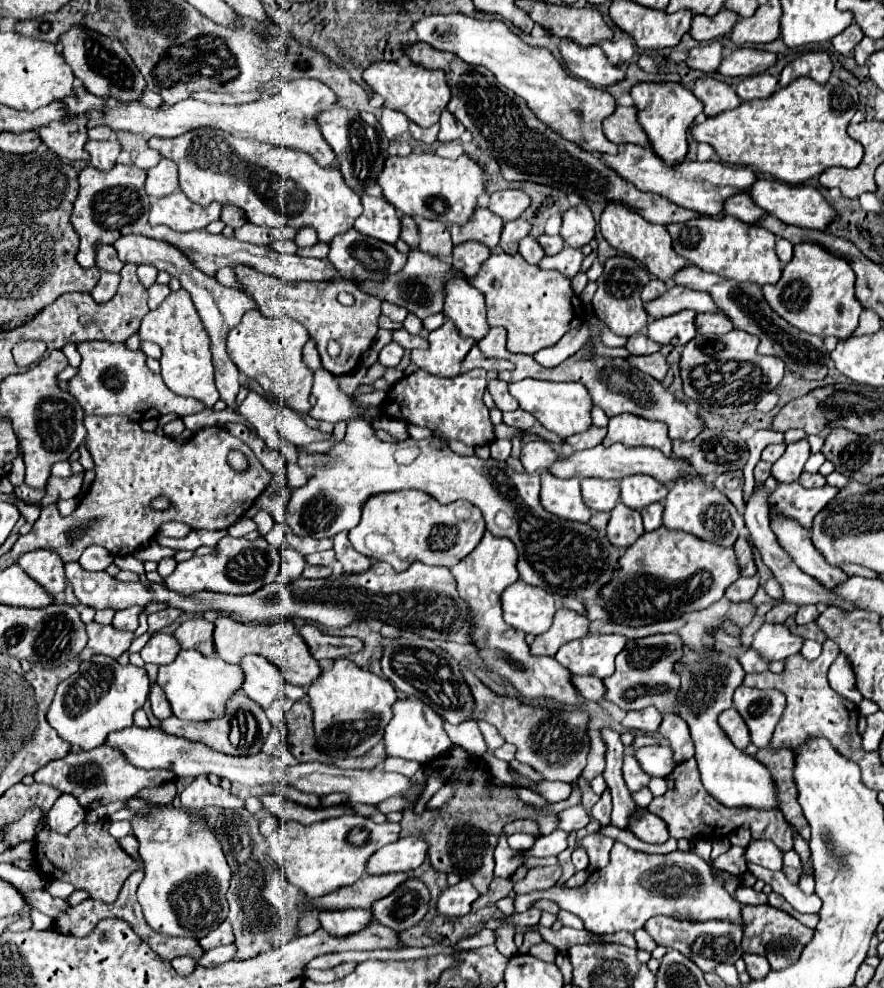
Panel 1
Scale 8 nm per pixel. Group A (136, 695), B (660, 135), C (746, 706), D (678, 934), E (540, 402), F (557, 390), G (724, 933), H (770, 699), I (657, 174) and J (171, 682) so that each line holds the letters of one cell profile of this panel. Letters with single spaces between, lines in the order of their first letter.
A
B
C H
D G
E F
I
J

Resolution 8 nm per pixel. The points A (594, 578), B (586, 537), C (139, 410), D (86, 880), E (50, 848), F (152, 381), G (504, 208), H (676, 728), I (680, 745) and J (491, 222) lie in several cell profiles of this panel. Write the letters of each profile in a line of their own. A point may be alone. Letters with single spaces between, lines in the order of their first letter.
A B
C F
D E
G
H I
J

